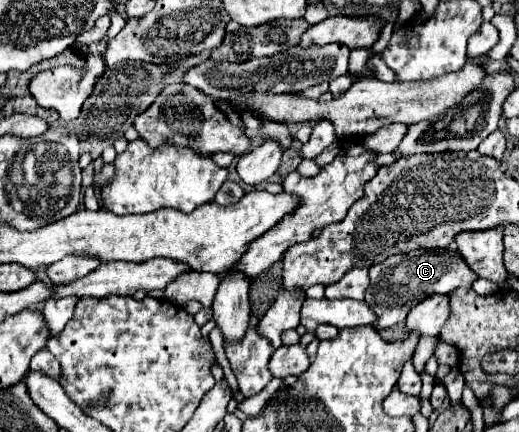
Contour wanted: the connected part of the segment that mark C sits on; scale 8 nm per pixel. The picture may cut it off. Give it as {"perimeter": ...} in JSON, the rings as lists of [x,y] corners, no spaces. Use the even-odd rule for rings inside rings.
{"perimeter":[[[441,249],[441,251],[409,251],[409,253],[397,253],[387,257],[383,263],[369,267],[369,291],[365,293],[365,303],[373,307],[373,313],[377,315],[377,323],[371,323],[375,331],[383,331],[393,327],[399,321],[405,321],[407,313],[427,299],[433,293],[451,293],[459,287],[471,287],[477,275],[469,271],[469,265],[465,259],[461,259],[459,251],[453,249]]]}

